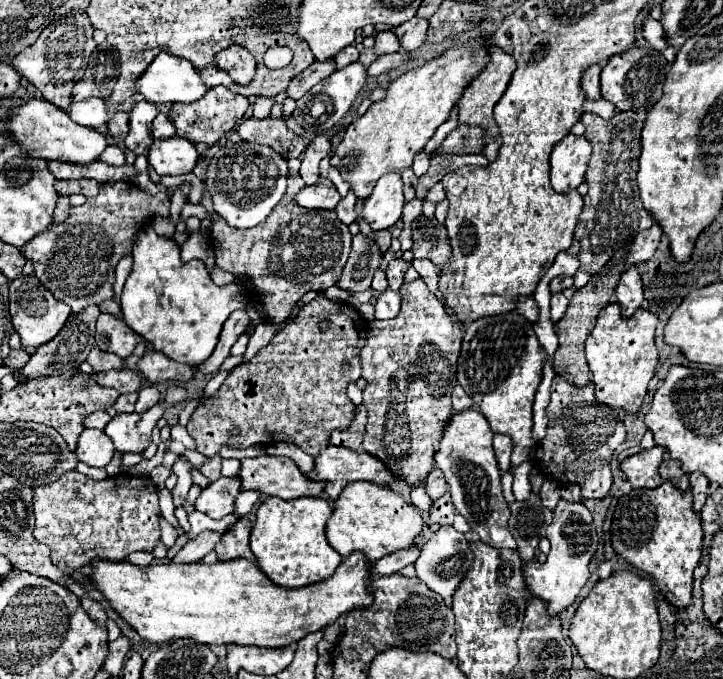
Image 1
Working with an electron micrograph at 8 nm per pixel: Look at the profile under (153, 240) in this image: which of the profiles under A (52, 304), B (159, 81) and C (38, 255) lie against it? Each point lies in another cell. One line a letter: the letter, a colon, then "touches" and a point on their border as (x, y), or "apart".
A: apart
B: apart
C: touches (135, 235)

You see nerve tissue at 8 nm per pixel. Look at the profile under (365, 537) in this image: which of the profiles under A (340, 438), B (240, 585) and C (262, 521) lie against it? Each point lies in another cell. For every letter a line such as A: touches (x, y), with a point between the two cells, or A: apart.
A: apart
B: touches (363, 554)
C: touches (325, 533)

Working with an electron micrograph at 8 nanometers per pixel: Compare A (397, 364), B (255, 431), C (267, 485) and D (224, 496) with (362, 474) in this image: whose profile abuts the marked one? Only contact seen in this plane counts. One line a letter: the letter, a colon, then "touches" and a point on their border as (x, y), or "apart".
A: touches (381, 462)
B: touches (321, 450)
C: touches (317, 481)
D: apart

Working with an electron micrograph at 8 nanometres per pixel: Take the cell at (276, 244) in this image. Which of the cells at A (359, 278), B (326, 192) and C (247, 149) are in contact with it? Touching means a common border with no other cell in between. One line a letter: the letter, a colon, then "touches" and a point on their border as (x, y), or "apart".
A: touches (345, 261)
B: touches (308, 208)
C: touches (267, 215)

